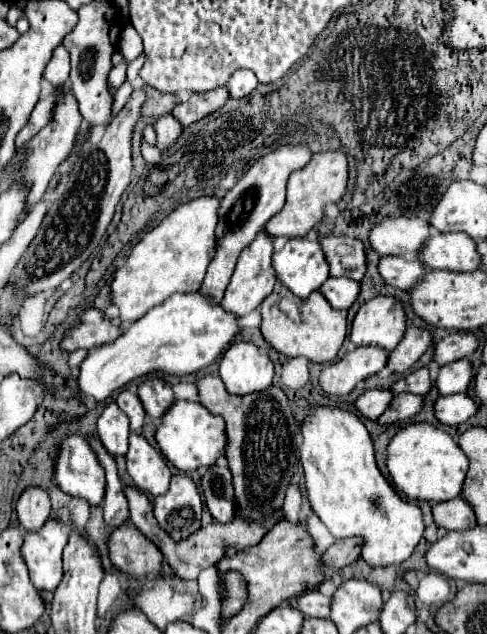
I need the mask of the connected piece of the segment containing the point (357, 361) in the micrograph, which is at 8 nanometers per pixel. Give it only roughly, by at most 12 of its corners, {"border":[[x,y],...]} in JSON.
{"border":[[358,346],[326,366],[320,386],[348,394],[386,366],[388,352]]}

